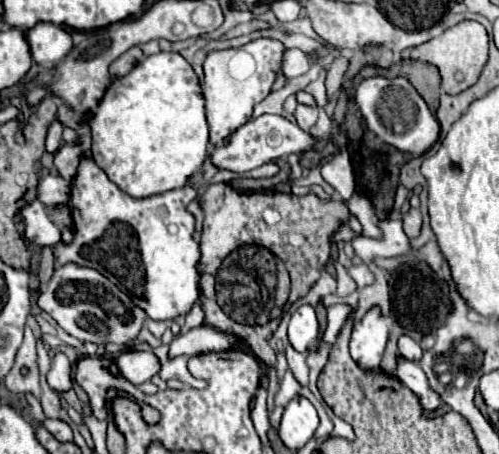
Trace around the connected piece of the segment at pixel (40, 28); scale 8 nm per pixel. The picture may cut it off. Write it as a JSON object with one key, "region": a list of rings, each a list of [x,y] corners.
{"region":[[[50,22],[36,24],[32,30],[26,32],[26,38],[30,42],[32,58],[40,66],[60,62],[72,46],[70,34],[64,28]]]}

